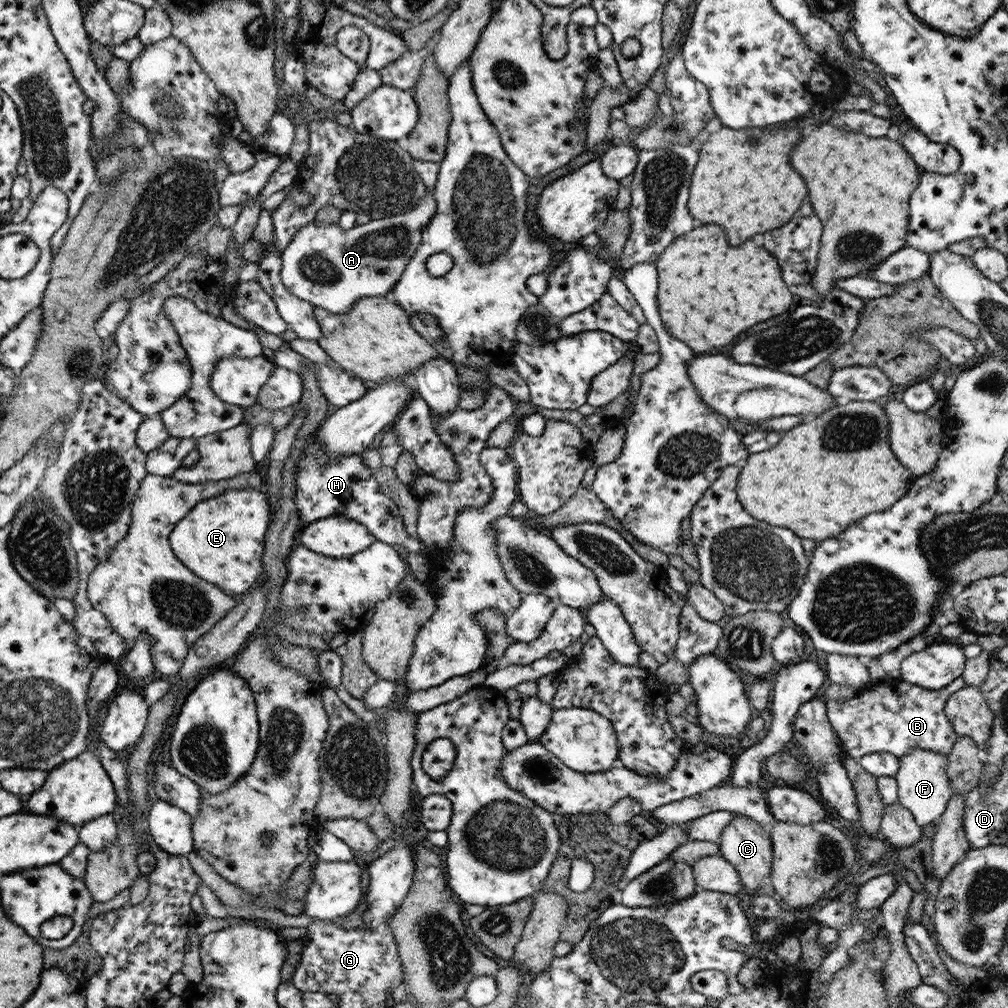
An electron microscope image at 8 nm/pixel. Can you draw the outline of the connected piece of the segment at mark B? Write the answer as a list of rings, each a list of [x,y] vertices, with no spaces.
[[[960,676],[940,690],[928,690],[899,679],[869,684],[849,699],[827,700],[827,715],[844,751],[850,757],[871,752],[889,752],[900,758],[914,747],[947,755],[957,741],[957,734],[944,712],[948,697],[965,684]]]

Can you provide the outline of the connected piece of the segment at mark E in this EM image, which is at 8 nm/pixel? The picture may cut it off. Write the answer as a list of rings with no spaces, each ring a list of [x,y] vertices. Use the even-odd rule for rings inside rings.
[[[265,487],[232,488],[216,497],[208,498],[192,508],[190,514],[175,526],[170,534],[174,553],[196,576],[202,577],[233,595],[241,595],[254,586],[262,570],[262,552],[252,540],[260,540],[267,534],[270,522],[270,502]],[[246,540],[246,542],[242,542]],[[248,550],[248,552],[246,552]]]

